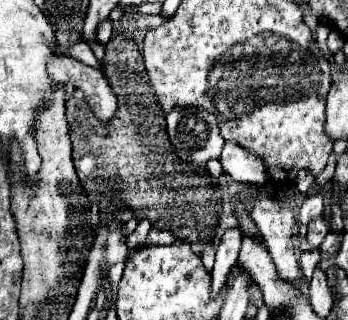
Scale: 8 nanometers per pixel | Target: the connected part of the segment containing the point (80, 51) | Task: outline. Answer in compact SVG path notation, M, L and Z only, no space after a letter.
M78 41L69 49L64 49L62 46L56 50L56 53L63 56L71 56L74 59L83 62L95 69L100 69L100 62L95 57L93 51L84 41Z

